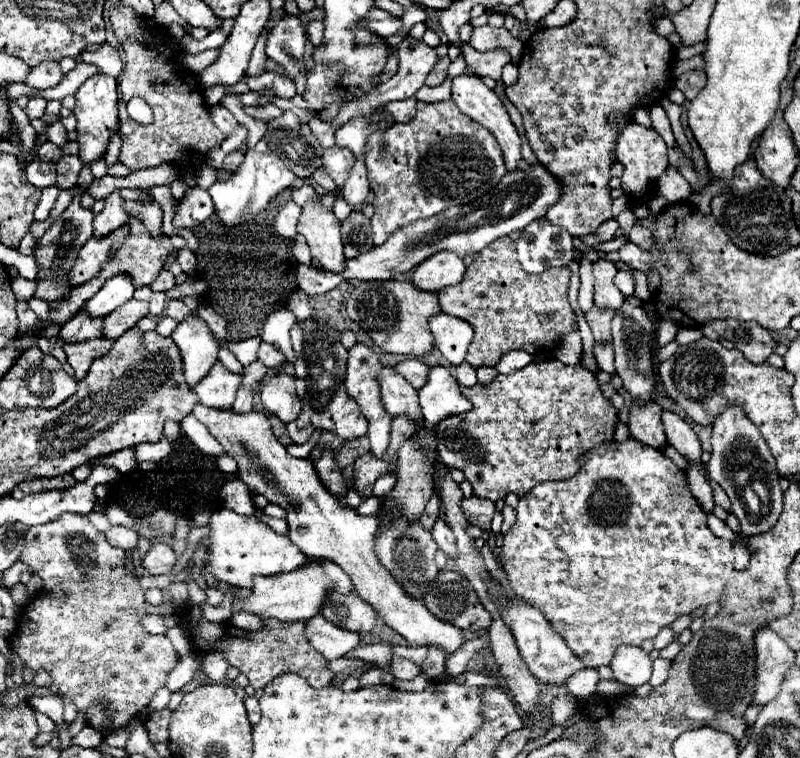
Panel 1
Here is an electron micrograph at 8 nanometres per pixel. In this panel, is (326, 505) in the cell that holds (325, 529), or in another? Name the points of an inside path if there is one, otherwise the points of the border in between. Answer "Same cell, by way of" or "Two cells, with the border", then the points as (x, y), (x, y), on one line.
Same cell, by way of (327, 525)

